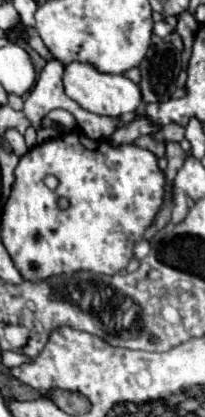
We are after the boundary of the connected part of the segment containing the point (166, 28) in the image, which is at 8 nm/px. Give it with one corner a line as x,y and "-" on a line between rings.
163,18
163,22
155,22
153,26
153,34
157,34
159,38
165,38
167,34
171,34
175,30
175,24
177,24
177,18

